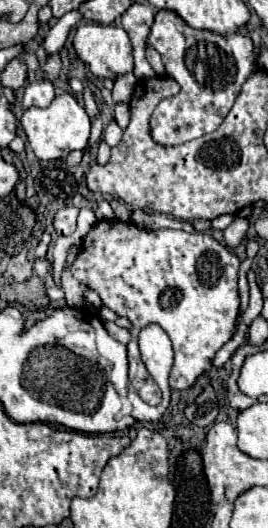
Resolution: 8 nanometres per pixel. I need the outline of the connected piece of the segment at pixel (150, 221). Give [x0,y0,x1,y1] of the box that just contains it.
[131,210,193,232]

